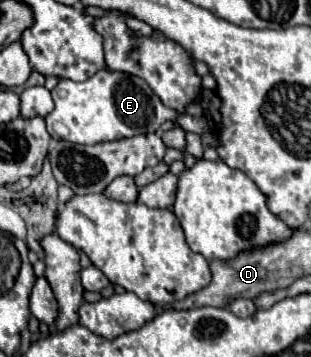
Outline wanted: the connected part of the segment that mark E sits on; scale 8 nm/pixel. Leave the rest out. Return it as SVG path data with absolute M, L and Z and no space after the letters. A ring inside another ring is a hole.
M101 70L85 82L59 80L51 94L55 102L51 118L63 122L69 128L67 140L75 144L99 144L137 136L137 132L157 132L167 120L177 120L177 124L187 132L205 132L203 118L173 112L173 108L161 104L159 96L145 84L145 80L125 72Z

